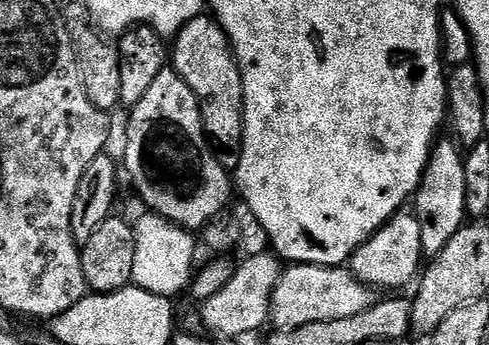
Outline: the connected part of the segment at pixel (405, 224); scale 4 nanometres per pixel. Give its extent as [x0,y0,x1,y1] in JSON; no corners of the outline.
[348,211,424,291]

